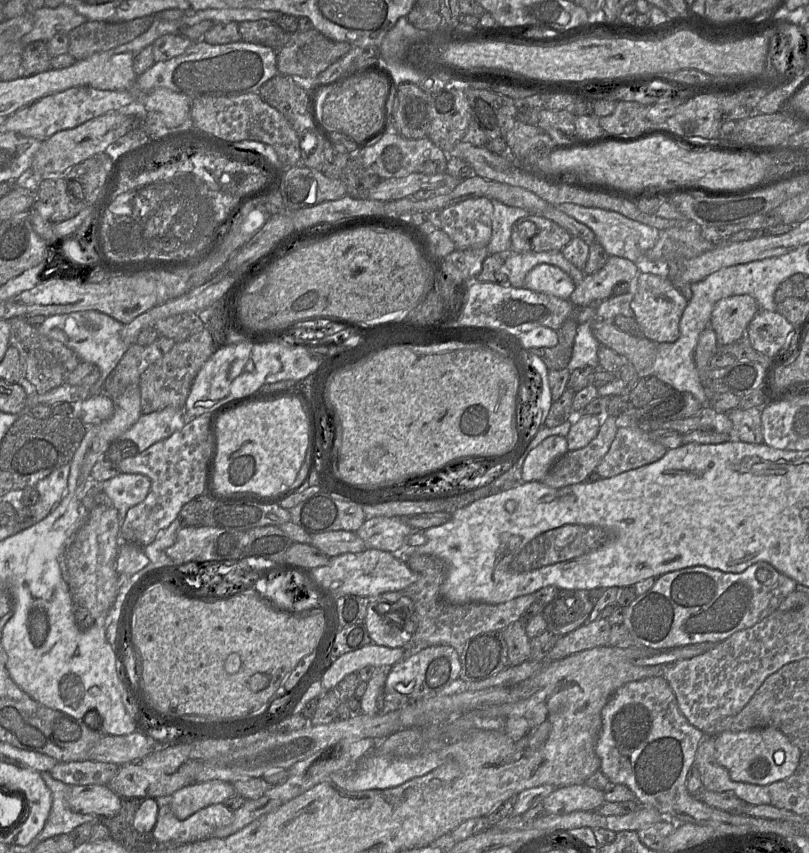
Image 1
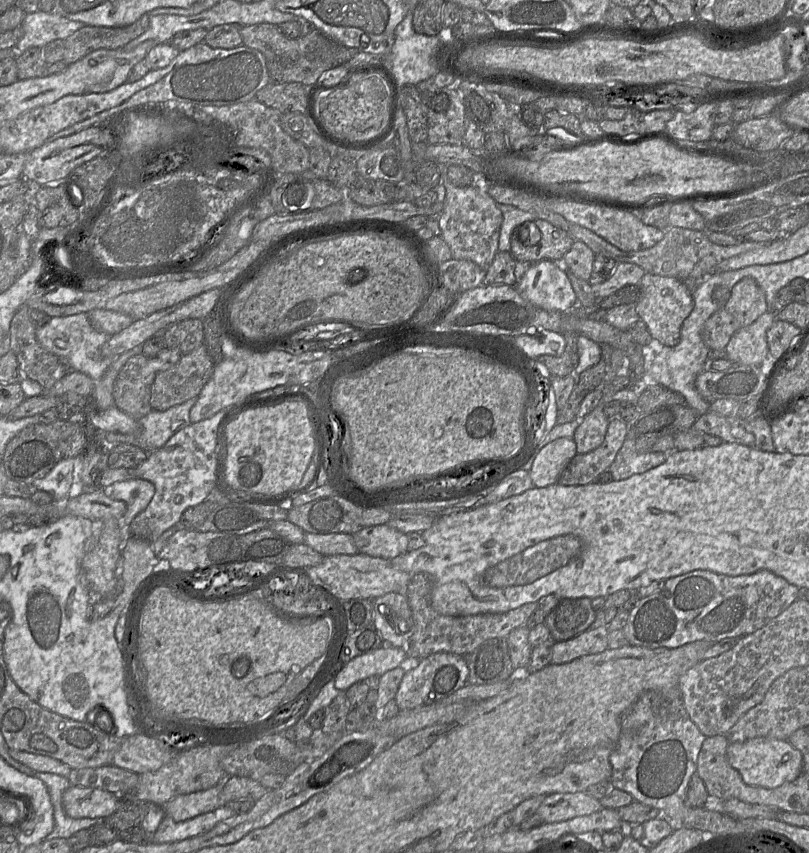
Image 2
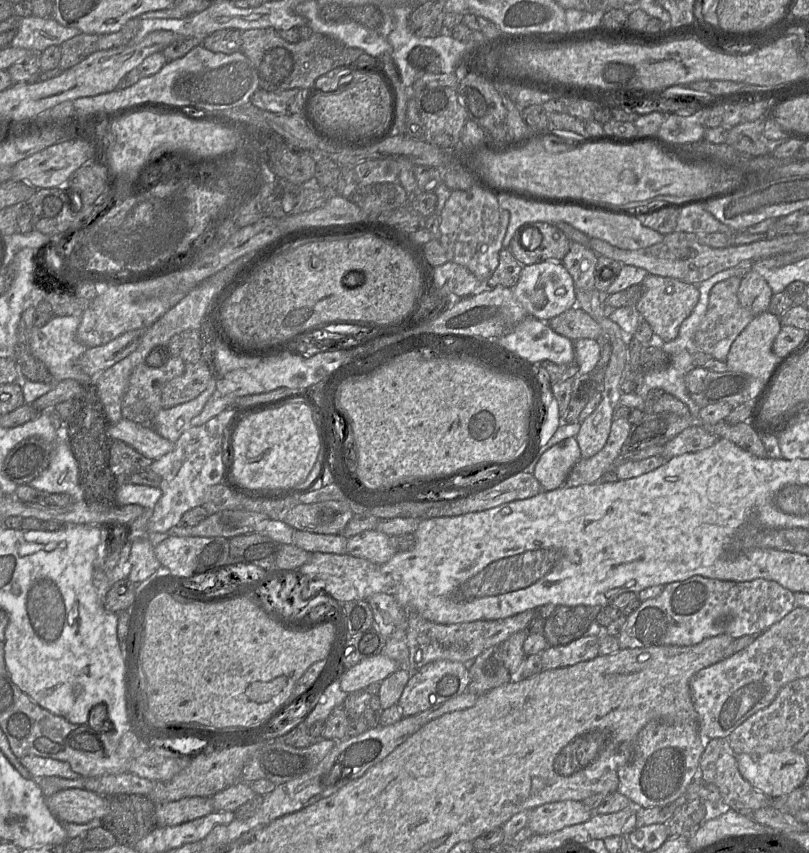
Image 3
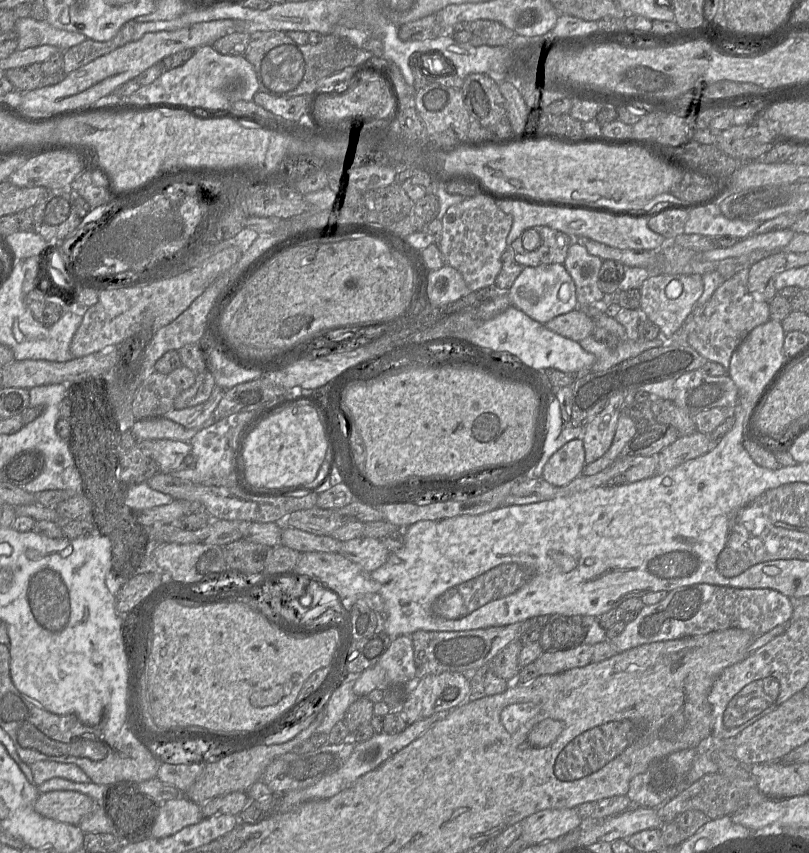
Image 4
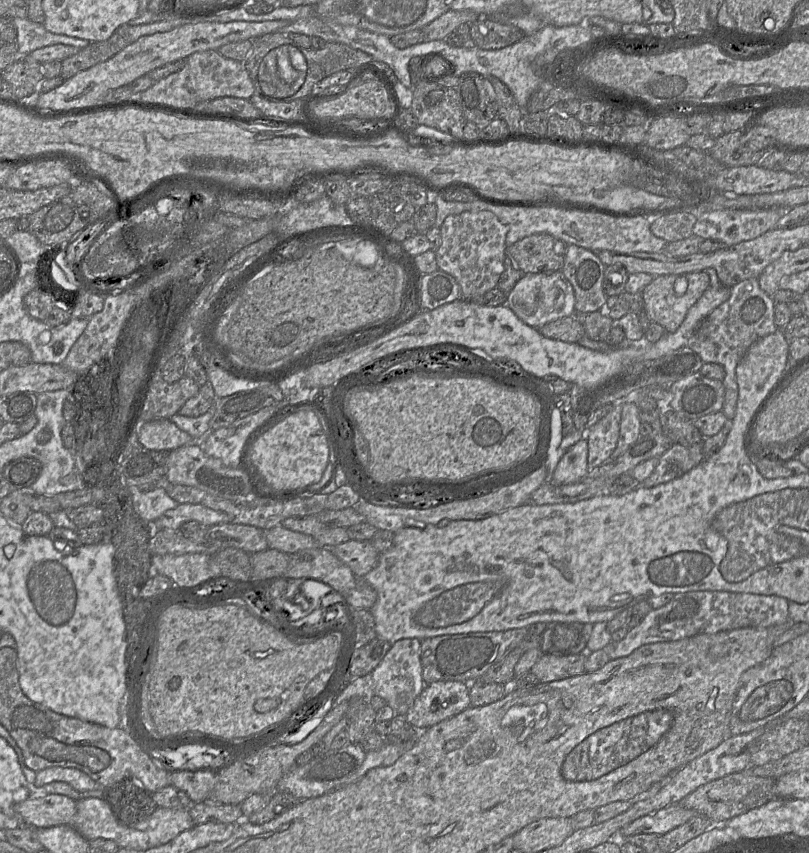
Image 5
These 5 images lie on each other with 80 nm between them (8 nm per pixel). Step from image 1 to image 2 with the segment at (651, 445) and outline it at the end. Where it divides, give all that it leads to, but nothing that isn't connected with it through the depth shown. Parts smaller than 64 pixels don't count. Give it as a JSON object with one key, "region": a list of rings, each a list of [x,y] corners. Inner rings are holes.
{"region":[[[626,437],[608,471],[612,480],[621,481],[662,465],[667,457],[660,452],[639,452],[635,441]]]}

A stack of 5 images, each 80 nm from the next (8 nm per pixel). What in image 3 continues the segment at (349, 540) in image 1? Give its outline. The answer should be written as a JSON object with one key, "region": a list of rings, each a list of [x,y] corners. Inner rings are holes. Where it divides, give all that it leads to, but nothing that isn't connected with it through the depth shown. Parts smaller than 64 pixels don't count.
{"region":[[[294,530],[293,543],[311,553],[347,554],[348,538],[341,534],[317,534]]]}

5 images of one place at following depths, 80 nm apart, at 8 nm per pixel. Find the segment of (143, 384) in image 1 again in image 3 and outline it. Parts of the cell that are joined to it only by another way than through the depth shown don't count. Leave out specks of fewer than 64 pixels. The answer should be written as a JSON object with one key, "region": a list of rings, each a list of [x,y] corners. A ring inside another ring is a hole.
{"region":[[[202,360],[197,363],[185,363],[181,376],[170,380],[162,391],[162,407],[171,408],[195,399],[210,385],[214,378],[210,367]]]}

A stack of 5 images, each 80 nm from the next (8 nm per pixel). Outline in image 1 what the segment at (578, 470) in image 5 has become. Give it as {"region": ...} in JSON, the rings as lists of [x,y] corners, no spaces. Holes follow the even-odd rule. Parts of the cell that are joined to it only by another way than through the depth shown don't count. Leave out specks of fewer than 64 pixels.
{"region":[[[552,435],[545,438],[526,456],[521,470],[523,482],[541,482],[553,463],[567,451],[565,436]]]}

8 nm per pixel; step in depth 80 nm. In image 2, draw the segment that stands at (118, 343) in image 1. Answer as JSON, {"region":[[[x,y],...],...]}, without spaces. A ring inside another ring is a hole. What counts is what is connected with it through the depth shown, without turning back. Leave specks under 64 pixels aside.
{"region":[[[87,313],[52,317],[44,326],[36,329],[38,343],[67,365],[68,371],[82,372],[98,381],[116,358],[102,357],[102,346],[111,336],[94,329]]]}

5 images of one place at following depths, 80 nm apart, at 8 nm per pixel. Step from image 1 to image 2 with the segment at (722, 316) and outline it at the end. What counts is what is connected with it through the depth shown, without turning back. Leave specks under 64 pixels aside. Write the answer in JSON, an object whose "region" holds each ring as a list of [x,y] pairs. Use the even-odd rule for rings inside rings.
{"region":[[[753,278],[739,281],[732,288],[724,307],[739,321],[741,328],[752,324],[768,311],[765,294]]]}

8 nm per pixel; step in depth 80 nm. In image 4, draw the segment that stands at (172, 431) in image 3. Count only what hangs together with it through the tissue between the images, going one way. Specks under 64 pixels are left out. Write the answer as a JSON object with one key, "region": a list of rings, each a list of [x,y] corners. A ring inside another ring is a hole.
{"region":[[[216,385],[216,390],[206,402],[190,408],[172,409],[163,417],[172,420],[187,429],[201,430],[203,429],[204,423],[213,417],[214,412],[222,399],[222,393],[223,391]]]}

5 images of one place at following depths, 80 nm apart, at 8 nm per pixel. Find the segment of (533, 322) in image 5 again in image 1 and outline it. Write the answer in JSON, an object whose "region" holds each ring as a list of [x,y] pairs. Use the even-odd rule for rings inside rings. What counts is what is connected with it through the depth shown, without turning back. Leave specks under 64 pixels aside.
{"region":[[[542,263],[536,265],[526,275],[524,287],[535,292],[569,299],[575,284],[572,278],[559,267]]]}

